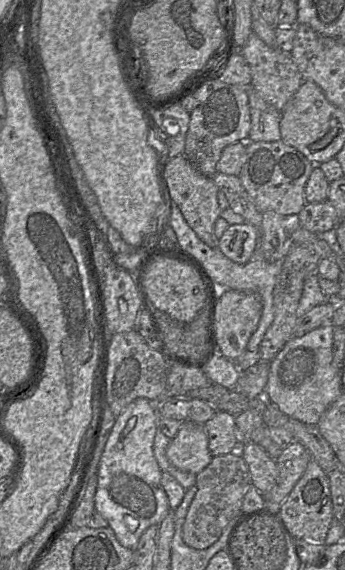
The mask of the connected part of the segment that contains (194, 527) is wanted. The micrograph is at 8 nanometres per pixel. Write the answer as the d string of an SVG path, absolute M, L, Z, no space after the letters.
M240 452L214 456L210 463L196 474L197 492L189 506L182 529L183 541L195 549L206 549L221 536L223 529L242 511L243 498L251 485L248 466Z

